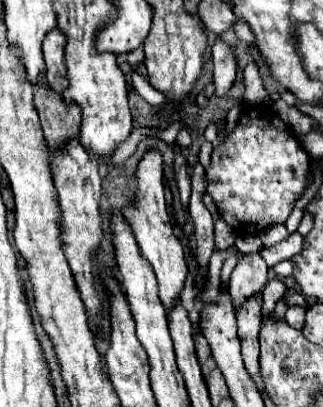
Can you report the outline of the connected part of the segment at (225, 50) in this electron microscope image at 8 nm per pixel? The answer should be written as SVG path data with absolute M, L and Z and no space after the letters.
M221 39L215 41L211 57L213 57L214 95L222 97L230 90L236 79L237 65L235 65L235 57L233 57L229 45L223 43Z

